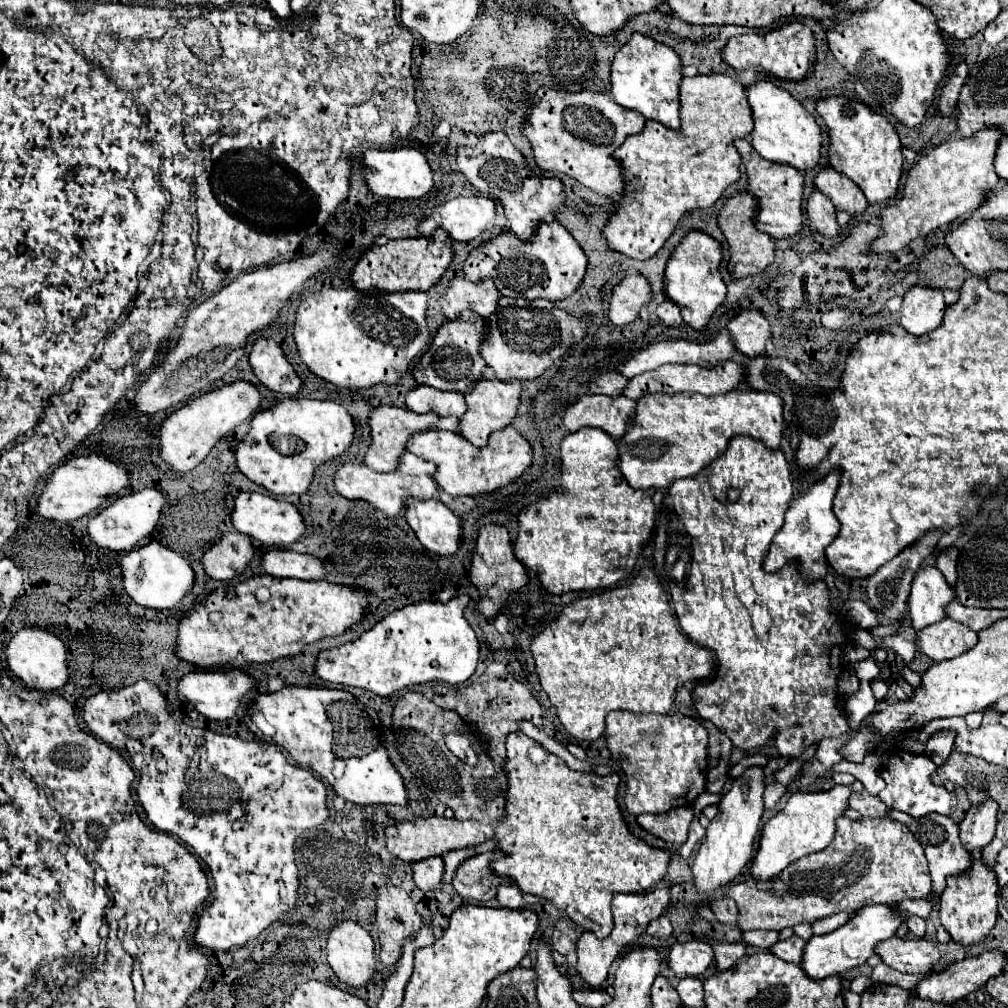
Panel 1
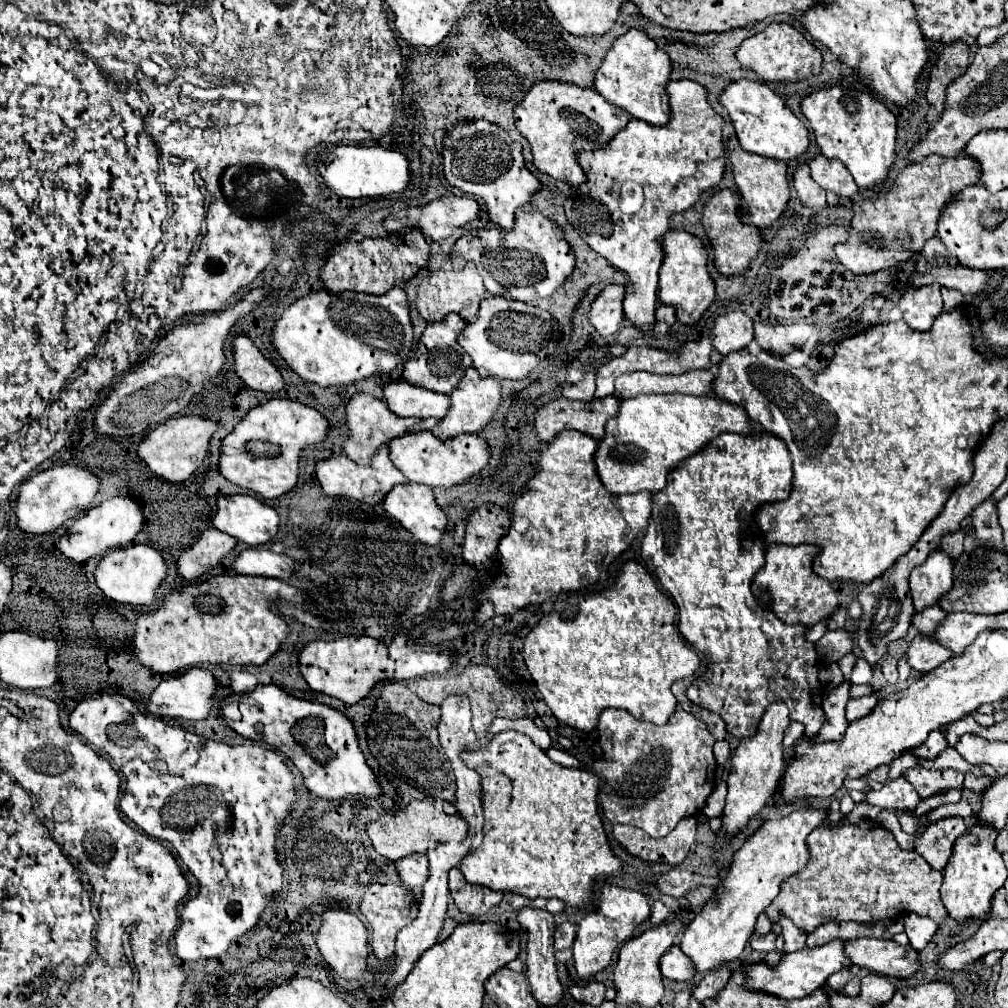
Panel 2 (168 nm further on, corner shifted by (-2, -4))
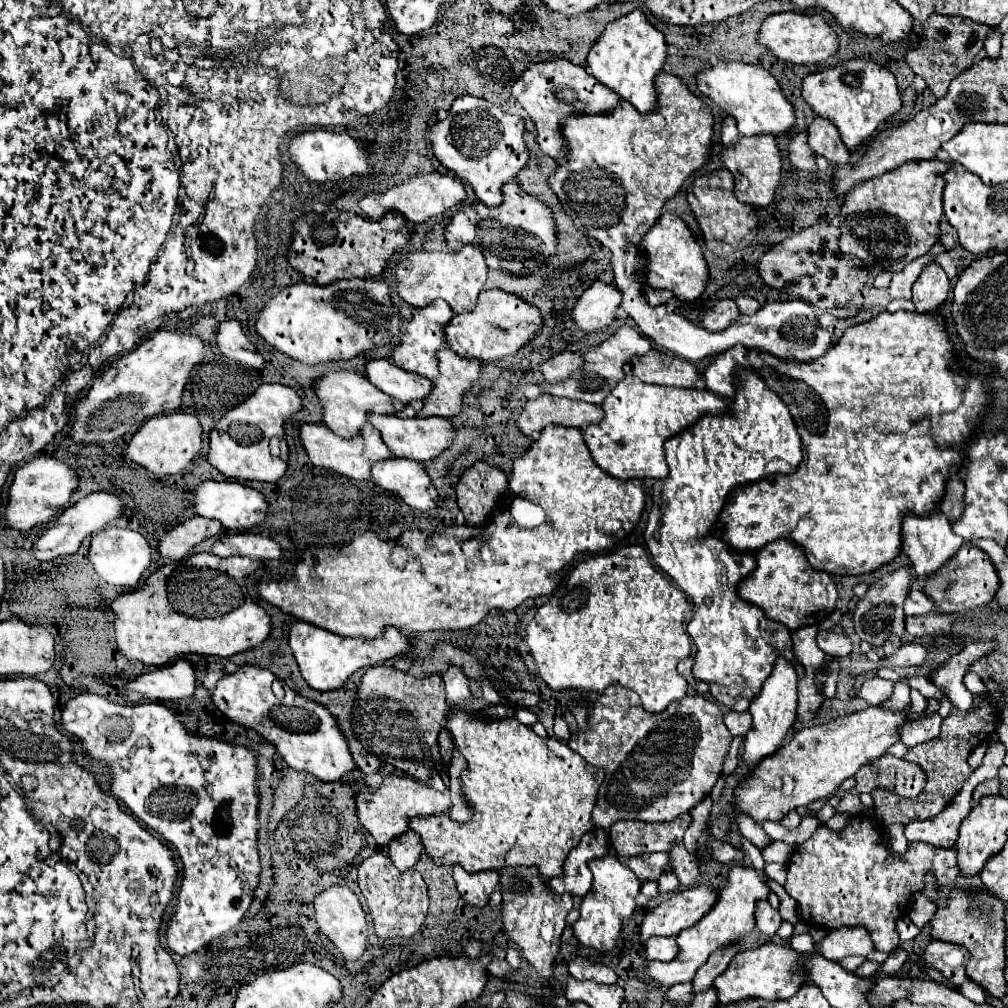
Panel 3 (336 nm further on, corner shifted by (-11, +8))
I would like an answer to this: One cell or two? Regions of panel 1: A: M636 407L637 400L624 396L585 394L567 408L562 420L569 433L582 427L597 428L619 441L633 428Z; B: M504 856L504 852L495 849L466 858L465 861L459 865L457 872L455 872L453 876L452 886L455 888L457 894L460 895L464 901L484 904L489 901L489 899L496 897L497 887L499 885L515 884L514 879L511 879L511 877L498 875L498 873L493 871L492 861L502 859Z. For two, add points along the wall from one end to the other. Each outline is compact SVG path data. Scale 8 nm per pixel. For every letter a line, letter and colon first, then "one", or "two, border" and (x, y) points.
A: one
B: one

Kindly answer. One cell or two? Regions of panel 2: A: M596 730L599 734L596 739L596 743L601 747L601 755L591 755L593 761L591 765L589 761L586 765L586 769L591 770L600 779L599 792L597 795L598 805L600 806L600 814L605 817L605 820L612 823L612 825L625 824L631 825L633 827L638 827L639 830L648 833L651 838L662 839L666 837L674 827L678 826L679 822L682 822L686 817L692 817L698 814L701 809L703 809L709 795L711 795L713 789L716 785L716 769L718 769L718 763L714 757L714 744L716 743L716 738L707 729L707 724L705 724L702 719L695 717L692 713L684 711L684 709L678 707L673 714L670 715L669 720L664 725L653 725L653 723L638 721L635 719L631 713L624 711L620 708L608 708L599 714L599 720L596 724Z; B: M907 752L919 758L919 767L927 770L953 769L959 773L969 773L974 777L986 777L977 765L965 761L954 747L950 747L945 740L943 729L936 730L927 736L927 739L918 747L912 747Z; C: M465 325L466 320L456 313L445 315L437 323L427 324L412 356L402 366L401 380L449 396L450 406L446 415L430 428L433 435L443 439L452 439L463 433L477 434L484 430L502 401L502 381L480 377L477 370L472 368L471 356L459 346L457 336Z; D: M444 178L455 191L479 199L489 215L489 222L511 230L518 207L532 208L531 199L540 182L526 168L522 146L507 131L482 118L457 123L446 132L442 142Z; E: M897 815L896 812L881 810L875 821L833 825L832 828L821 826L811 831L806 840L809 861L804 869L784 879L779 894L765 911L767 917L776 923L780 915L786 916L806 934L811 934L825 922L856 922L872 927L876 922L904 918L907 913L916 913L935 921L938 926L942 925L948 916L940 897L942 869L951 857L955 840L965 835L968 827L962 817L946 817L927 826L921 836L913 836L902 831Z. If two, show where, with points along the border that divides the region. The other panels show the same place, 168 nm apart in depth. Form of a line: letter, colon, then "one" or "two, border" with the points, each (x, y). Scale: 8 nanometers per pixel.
A: one
B: two, border (948, 746), (933, 759), (922, 759)
C: two, border (471, 368), (468, 368), (462, 374), (448, 395)
D: one
E: two, border (875, 820), (891, 833), (894, 840), (902, 848), (914, 850), (934, 868), (941, 871)

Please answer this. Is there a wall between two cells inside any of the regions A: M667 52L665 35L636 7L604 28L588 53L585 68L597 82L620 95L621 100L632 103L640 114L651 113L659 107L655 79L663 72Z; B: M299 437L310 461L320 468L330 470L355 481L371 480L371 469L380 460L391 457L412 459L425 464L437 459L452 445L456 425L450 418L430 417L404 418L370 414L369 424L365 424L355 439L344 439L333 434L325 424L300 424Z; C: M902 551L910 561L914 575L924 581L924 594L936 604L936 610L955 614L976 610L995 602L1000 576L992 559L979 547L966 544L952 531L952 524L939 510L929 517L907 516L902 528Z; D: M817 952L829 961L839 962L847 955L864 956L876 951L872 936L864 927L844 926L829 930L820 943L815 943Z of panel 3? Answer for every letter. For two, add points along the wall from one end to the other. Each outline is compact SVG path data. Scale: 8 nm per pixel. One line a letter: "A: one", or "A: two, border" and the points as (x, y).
A: one
B: two, border (369, 424), (379, 432), (387, 449), (393, 455)
C: two, border (964, 542), (936, 572), (929, 575), (924, 581)
D: one

